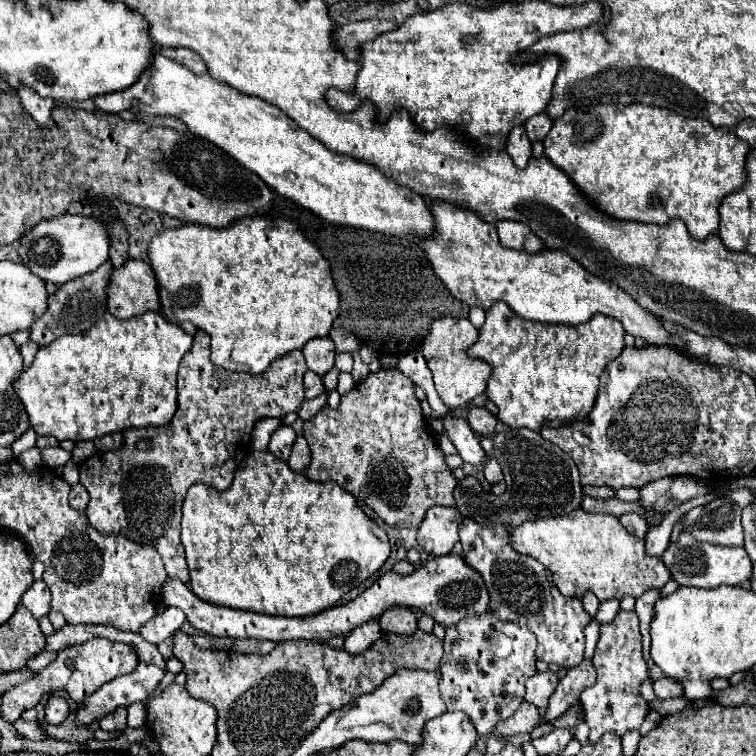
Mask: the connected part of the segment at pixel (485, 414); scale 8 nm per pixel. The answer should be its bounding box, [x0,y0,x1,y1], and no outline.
[467,407,497,435]

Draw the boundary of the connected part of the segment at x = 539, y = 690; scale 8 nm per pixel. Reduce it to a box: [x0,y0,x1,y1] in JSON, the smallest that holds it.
[525,671,559,713]

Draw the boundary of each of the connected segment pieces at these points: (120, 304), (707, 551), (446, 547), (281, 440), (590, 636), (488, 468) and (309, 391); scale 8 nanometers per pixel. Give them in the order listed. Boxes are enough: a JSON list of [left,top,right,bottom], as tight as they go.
[[107,259,159,319],[661,533,753,589],[417,507,461,557],[269,425,295,461],[585,619,599,659],[483,457,503,485],[303,371,323,399]]

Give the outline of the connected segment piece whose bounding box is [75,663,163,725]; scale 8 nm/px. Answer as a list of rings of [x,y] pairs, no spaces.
[[[139,663],[135,671],[121,675],[95,693],[91,693],[77,709],[75,723],[77,725],[91,725],[101,717],[113,713],[117,707],[127,707],[135,701],[147,701],[149,695],[159,687],[163,679],[163,671],[155,665]]]

